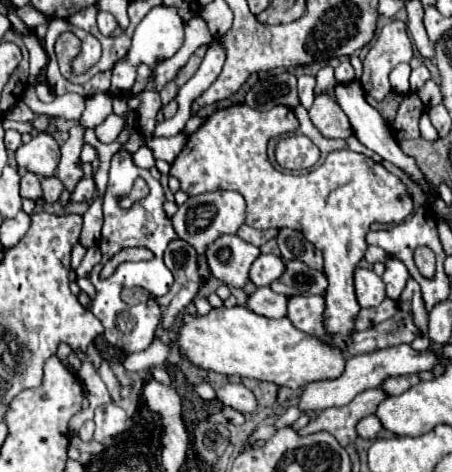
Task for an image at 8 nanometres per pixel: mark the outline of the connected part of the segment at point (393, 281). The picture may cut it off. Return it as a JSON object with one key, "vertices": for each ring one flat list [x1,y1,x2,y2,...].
{"vertices":[[393,257,385,263,385,267,387,269,383,273,383,281,387,283,387,297,397,301,399,295,403,293,403,287,407,283,407,279,409,279,409,271,399,259,393,259]]}

